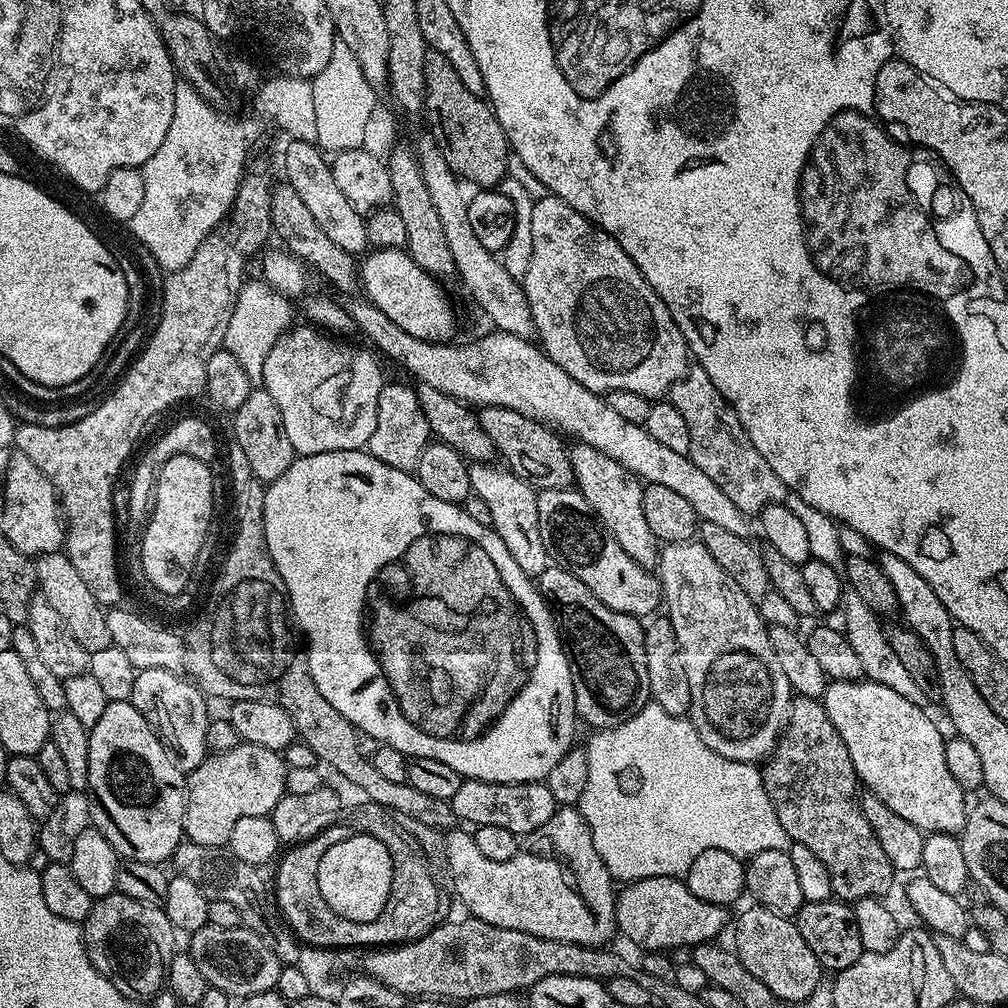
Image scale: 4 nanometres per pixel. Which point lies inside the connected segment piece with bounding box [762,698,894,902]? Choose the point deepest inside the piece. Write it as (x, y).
(811, 783)

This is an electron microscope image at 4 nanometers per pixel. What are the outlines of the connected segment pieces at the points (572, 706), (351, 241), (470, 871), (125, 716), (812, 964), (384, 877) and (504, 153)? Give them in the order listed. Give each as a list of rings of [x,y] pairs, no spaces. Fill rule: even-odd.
[[[334,450],[322,454],[297,456],[286,470],[286,474],[282,474],[265,487],[264,529],[266,530],[268,553],[284,583],[283,591],[286,593],[291,615],[294,617],[299,631],[306,637],[308,665],[310,674],[314,678],[314,686],[318,686],[318,694],[322,694],[322,698],[326,698],[326,702],[330,702],[330,706],[334,706],[334,710],[338,710],[338,714],[342,714],[342,718],[349,720],[365,737],[367,737],[366,735],[373,736],[380,744],[394,746],[394,750],[402,750],[402,754],[409,758],[413,756],[438,758],[438,762],[446,762],[446,766],[458,770],[458,774],[462,778],[498,782],[499,784],[529,784],[535,780],[544,782],[550,774],[550,770],[558,762],[561,762],[563,756],[573,747],[572,735],[576,732],[576,724],[578,725],[576,703],[574,702],[574,682],[570,674],[570,662],[564,652],[564,643],[560,641],[560,631],[556,628],[556,619],[552,617],[552,609],[540,595],[540,589],[534,583],[533,577],[525,574],[522,566],[518,566],[518,562],[514,562],[510,550],[506,550],[506,542],[502,542],[502,538],[498,538],[498,534],[491,526],[482,522],[474,522],[474,518],[470,518],[470,514],[466,514],[461,505],[442,502],[442,498],[434,498],[434,494],[430,494],[430,490],[423,488],[413,473],[394,470],[394,466],[386,466],[386,462],[378,462],[378,458],[374,458],[366,450]]]
[[[289,139],[287,143],[288,149],[284,152],[284,168],[288,171],[287,183],[292,184],[294,190],[298,190],[302,202],[306,202],[310,214],[314,214],[314,218],[318,218],[318,222],[322,226],[322,230],[326,230],[326,238],[330,238],[330,242],[334,242],[347,252],[363,253],[369,247],[366,234],[368,221],[358,214],[358,210],[354,210],[354,206],[350,206],[350,202],[346,202],[342,190],[338,190],[338,185],[334,182],[332,165],[326,159],[325,153],[312,140]]]
[[[557,807],[554,818],[550,818],[546,826],[531,832],[523,841],[520,852],[514,854],[510,862],[490,862],[490,858],[485,858],[478,851],[478,846],[474,846],[472,832],[463,827],[453,827],[445,836],[448,837],[444,840],[444,856],[448,859],[452,888],[456,891],[457,898],[469,908],[467,911],[473,917],[508,930],[524,931],[538,938],[576,943],[582,947],[603,948],[611,945],[612,939],[617,939],[618,892],[598,850],[594,850],[594,838],[590,834],[590,826],[586,826],[579,807]]]
[[[113,700],[109,702],[105,712],[102,713],[102,718],[98,718],[98,722],[89,731],[88,737],[90,738],[88,788],[94,797],[94,802],[88,805],[88,809],[92,815],[91,823],[107,838],[110,846],[114,846],[117,856],[123,859],[150,862],[151,864],[158,865],[163,865],[165,862],[171,861],[173,854],[176,853],[176,847],[185,839],[184,802],[186,799],[186,776],[179,763],[174,759],[172,753],[165,748],[164,743],[160,741],[160,737],[157,736],[154,729],[146,722],[146,718],[142,718],[142,714],[138,714],[136,707],[127,700]]]
[[[751,906],[740,917],[735,917],[736,944],[734,951],[742,966],[762,982],[780,1000],[808,1000],[816,992],[820,984],[822,969],[818,958],[814,958],[814,950],[806,946],[802,934],[798,934],[798,926],[787,916],[779,916],[768,908]]]
[[[353,834],[346,838],[338,846],[331,846],[326,854],[322,855],[318,867],[318,889],[320,898],[326,900],[326,906],[334,910],[342,918],[350,919],[355,924],[358,922],[374,922],[378,918],[380,909],[386,906],[386,898],[390,887],[390,865],[388,863],[388,851],[384,844],[378,842],[378,838],[363,834]]]
[[[431,50],[426,54],[426,94],[424,95],[423,115],[425,117],[428,116],[428,124],[432,127],[432,129],[430,129],[430,135],[432,139],[436,141],[436,145],[438,145],[442,150],[442,158],[446,158],[446,162],[450,166],[450,170],[454,170],[457,176],[460,177],[461,181],[467,182],[469,185],[471,185],[470,183],[477,184],[475,187],[480,190],[492,190],[499,185],[500,181],[503,180],[505,176],[509,175],[510,168],[508,168],[508,156],[510,160],[510,149],[508,147],[508,139],[502,130],[502,126],[498,122],[498,118],[494,113],[492,113],[491,104],[489,104],[487,99],[483,96],[470,94],[470,90],[466,90],[466,86],[462,86],[462,82],[458,78],[458,74],[454,70],[454,66],[450,66],[450,61],[446,59],[444,55]]]

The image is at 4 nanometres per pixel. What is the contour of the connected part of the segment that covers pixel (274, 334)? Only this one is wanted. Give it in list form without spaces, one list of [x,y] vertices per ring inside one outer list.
[[[248,282],[240,289],[240,296],[234,306],[234,318],[230,318],[230,326],[226,326],[223,351],[234,354],[253,386],[263,385],[266,358],[270,350],[274,350],[274,342],[278,342],[278,338],[282,338],[282,334],[293,327],[292,304],[289,297],[275,292],[263,282]]]

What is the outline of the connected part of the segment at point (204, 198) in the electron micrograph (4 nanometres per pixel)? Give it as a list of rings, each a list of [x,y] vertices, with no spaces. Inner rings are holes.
[[[187,82],[177,83],[174,90],[174,118],[170,118],[170,127],[162,146],[142,166],[146,194],[142,197],[142,206],[138,214],[130,221],[132,232],[148,247],[148,252],[164,267],[165,273],[176,272],[190,258],[194,250],[223,222],[232,209],[236,197],[236,188],[244,177],[249,163],[248,151],[252,143],[260,136],[260,124],[256,120],[235,120],[232,116],[220,116],[215,103],[201,96],[200,91]]]

